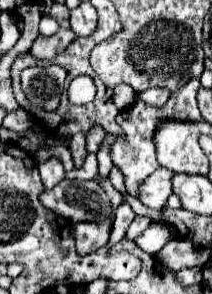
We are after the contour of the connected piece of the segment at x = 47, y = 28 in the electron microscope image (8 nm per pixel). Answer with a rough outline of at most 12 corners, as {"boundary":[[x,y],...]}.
{"boundary":[[51,16],[41,18],[39,34],[51,36],[59,30],[55,18]]}

